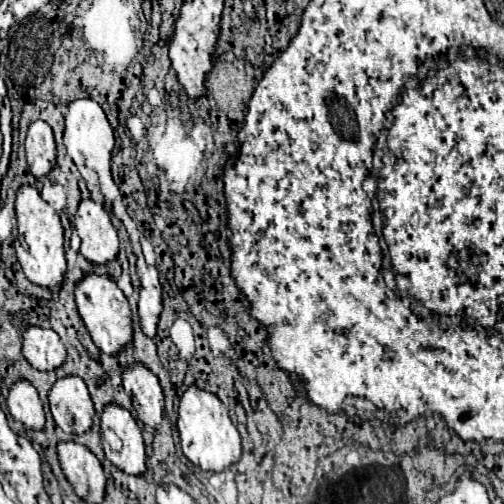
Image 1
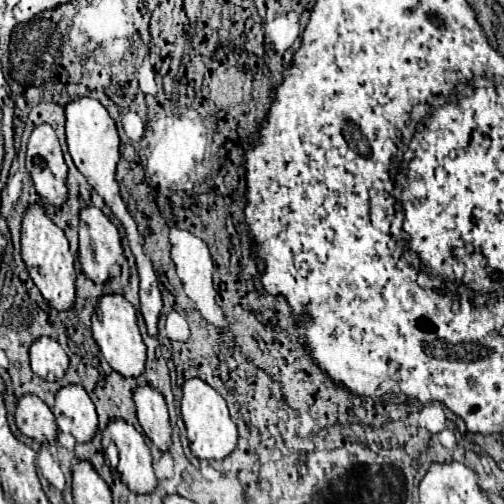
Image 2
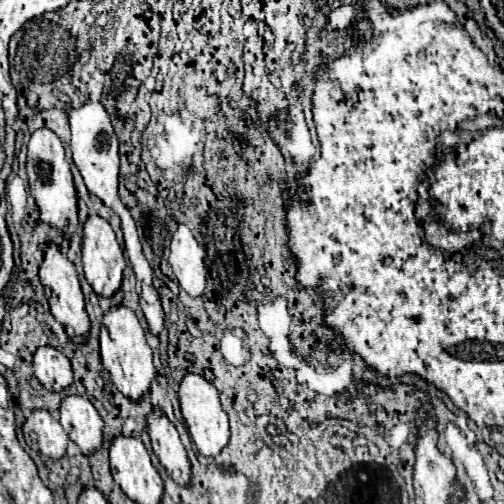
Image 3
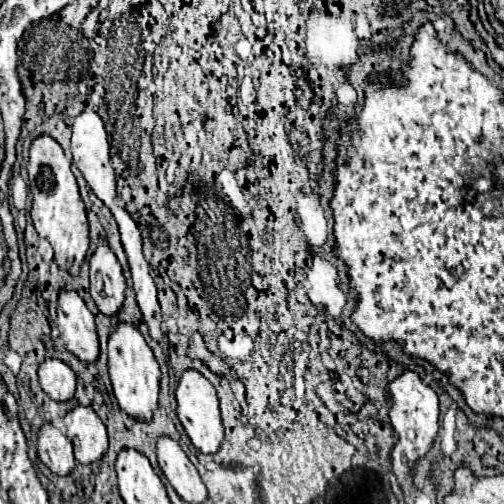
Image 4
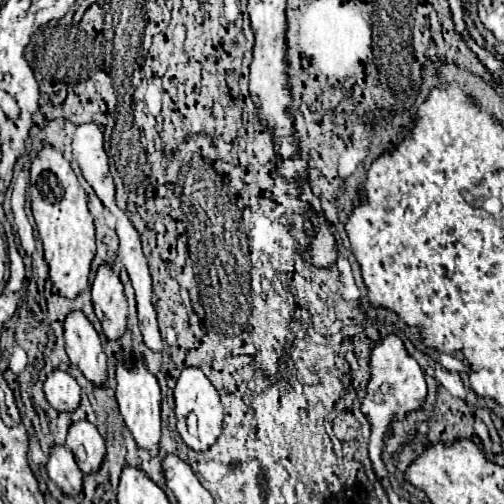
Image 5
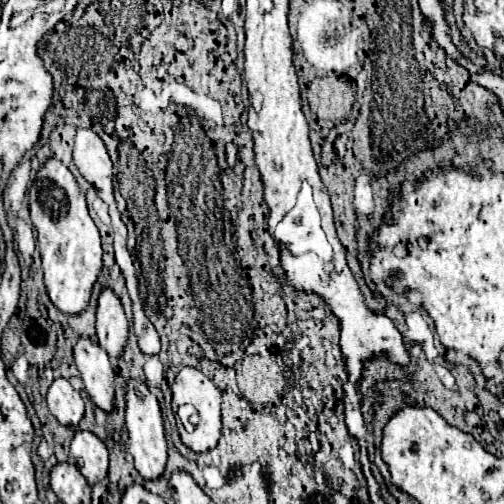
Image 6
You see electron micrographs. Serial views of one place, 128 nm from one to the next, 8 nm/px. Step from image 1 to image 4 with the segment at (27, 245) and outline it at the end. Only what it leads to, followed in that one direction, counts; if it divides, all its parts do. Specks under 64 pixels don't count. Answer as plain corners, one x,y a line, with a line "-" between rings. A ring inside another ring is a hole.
70,288
58,290
58,318
56,326
66,348
80,360
94,362
98,358
98,336
94,316
84,300

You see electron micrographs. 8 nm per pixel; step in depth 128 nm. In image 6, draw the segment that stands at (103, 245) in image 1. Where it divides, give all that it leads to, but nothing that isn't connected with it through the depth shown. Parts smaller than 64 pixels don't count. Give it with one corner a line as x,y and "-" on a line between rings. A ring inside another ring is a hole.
108,286
102,288
98,296
96,336
100,346
108,352
108,356
118,358
122,354
128,338
128,320
120,304
120,298

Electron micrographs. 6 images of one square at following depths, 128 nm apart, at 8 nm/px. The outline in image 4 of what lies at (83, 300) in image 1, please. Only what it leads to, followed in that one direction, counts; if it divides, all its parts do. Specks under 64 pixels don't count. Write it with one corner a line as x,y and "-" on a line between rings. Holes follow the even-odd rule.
120,322
108,338
106,354
108,354
108,370
110,370
112,388
114,388
120,408
132,418
150,420
152,412
156,410
156,402
158,402
160,368
156,364
156,358
154,358
150,346
146,344
144,336
140,334
138,326

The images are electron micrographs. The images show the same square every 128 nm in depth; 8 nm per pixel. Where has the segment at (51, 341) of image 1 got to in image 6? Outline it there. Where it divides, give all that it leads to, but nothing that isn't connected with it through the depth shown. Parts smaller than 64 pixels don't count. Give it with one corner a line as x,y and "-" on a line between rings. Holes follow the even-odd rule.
56,378
48,388
48,408
60,424
74,426
84,416
84,400
66,378

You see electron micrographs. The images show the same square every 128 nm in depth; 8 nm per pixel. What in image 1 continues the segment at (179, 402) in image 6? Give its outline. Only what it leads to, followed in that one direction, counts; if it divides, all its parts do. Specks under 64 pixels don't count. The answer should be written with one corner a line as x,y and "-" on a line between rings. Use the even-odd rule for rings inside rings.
190,386
178,406
178,434
184,456
198,468
206,472
224,472
242,458
242,444
236,426
228,416
228,408
218,400
218,396

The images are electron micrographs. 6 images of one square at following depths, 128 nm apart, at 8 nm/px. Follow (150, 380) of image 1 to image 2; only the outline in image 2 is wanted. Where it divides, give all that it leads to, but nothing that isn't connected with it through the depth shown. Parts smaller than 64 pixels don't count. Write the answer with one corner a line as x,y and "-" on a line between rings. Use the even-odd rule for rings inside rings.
150,384
138,386
134,390
134,404
136,404
136,414
138,422
144,430
144,434
162,450
166,452
170,446
170,418
168,418
168,408
164,396

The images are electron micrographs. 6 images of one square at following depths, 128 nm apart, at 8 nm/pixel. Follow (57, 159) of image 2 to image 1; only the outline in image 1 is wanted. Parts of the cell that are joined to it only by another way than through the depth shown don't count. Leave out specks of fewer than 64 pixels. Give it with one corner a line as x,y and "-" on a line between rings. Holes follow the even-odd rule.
34,120
26,134
26,158
30,172
36,178
46,176
56,166
56,146
54,146
54,134
44,120

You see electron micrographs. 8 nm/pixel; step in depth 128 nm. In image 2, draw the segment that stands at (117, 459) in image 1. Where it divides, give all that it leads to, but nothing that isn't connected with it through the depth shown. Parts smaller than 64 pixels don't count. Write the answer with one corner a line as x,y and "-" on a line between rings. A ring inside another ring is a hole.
122,418
110,420
102,432
102,446
116,442
120,450
120,462
114,472
138,494
148,494
156,488
156,476
152,470
152,456
144,444
144,436
136,432
132,424

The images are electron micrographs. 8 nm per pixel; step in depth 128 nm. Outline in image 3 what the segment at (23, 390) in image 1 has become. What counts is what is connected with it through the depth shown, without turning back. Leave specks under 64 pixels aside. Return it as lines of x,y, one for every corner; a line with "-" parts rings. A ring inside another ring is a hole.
36,408
30,412
30,416
26,418
24,426
22,426
26,444
30,446
30,436
34,438
34,448
50,458
60,458
66,452
66,444
68,444
68,434
64,432
62,424
48,412
42,408

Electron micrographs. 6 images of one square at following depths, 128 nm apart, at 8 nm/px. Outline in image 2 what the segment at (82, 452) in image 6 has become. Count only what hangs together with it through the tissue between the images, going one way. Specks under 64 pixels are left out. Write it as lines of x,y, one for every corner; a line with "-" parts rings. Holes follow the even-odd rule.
80,384
62,386
56,394
56,404
52,412
56,416
60,432
72,434
78,442
88,442
96,434
96,408

